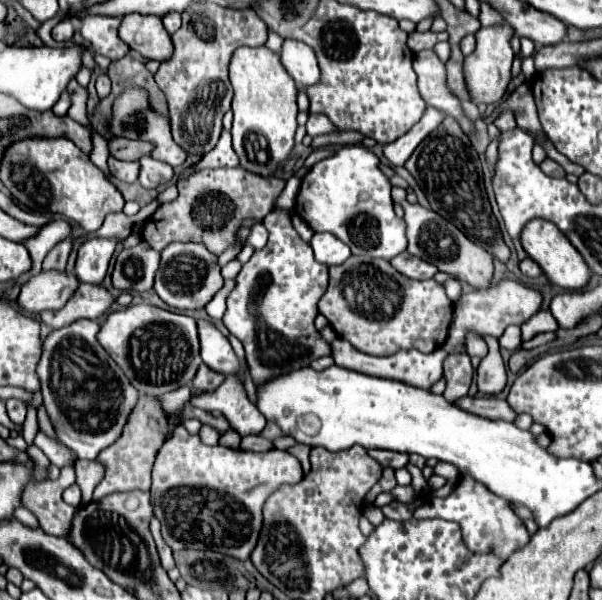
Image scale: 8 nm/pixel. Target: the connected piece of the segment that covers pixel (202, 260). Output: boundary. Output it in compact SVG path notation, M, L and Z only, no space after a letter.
M171 243L161 251L161 265L155 275L155 293L177 309L203 309L223 287L217 257L201 243Z

